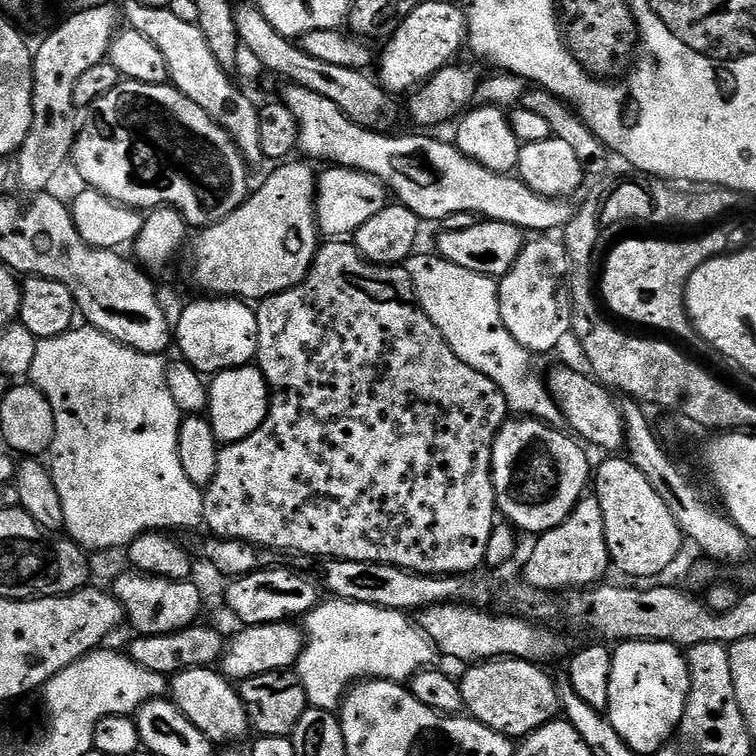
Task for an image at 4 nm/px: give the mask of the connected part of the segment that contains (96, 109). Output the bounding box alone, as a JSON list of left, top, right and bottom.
[71,80,250,230]

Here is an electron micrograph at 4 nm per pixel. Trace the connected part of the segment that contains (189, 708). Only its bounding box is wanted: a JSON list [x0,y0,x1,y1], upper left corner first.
[170,668,250,745]

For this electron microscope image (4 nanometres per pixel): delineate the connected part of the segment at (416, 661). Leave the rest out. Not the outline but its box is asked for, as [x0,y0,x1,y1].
[294,599,438,712]

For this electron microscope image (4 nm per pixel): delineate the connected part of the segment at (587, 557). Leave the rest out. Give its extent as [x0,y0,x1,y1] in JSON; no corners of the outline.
[523,494,610,594]

